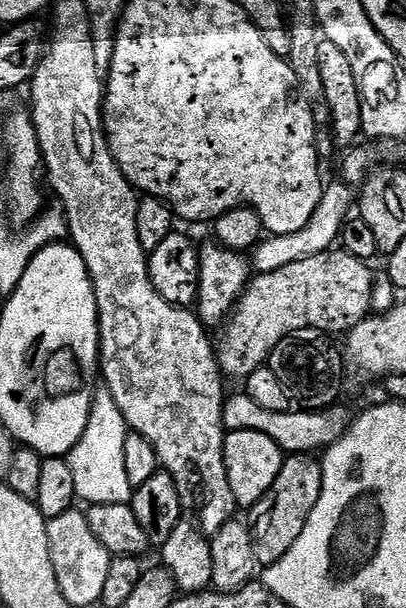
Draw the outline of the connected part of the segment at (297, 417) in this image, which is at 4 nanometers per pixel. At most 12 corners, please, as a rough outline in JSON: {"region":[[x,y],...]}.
{"region":[[246,395],[224,403],[228,433],[262,431],[286,455],[316,455],[341,441],[350,417],[275,413]]}

